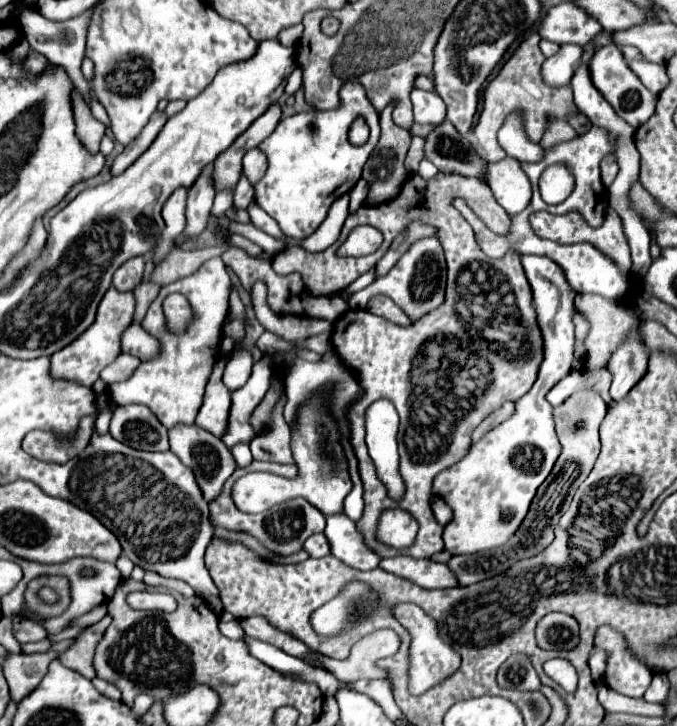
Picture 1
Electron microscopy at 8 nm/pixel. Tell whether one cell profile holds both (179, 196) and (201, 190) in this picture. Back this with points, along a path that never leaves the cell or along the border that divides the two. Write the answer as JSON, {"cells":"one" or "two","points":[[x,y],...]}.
{"cells":"two","points":[[181,238],[183,230],[185,229],[185,208],[186,201],[188,198],[188,191]]}

